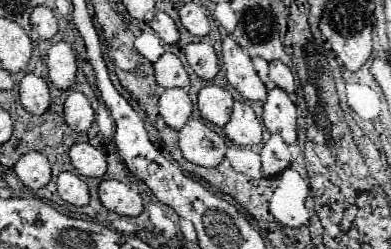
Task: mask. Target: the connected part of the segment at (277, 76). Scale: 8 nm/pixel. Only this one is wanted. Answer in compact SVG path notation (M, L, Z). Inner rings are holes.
M271 61L271 63L269 63L269 79L271 79L277 87L285 89L287 93L293 93L293 91L297 89L291 69L289 69L287 65L283 65L281 61Z

